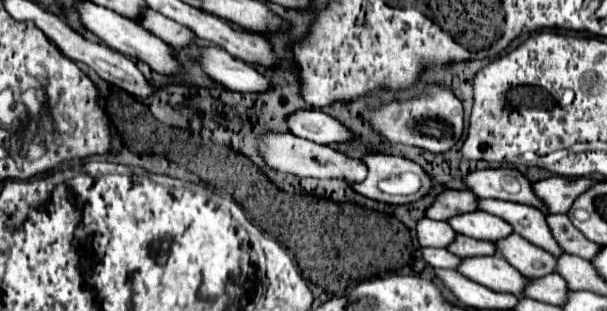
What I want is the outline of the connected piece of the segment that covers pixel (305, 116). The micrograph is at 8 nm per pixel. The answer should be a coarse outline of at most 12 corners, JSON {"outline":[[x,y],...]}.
{"outline":[[321,110],[285,118],[291,134],[315,144],[345,142],[349,130]]}

